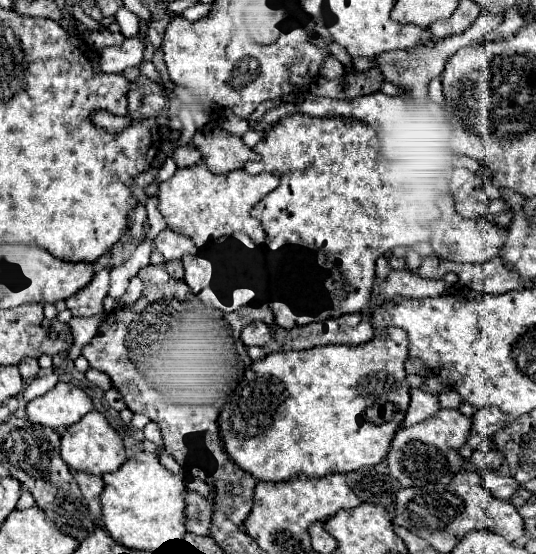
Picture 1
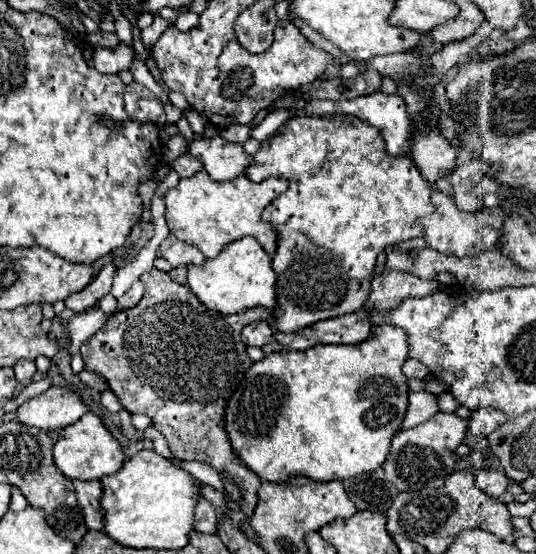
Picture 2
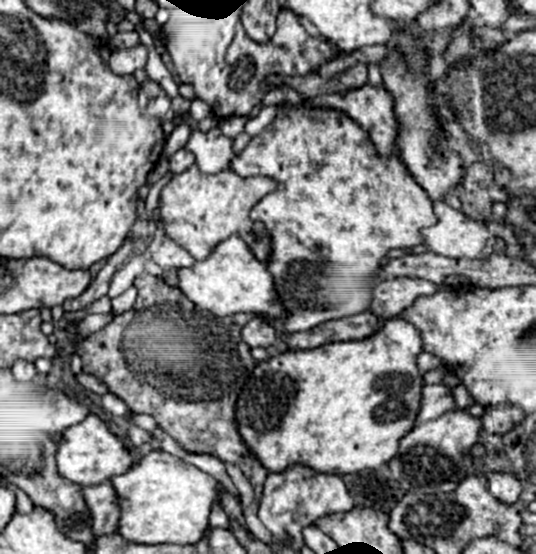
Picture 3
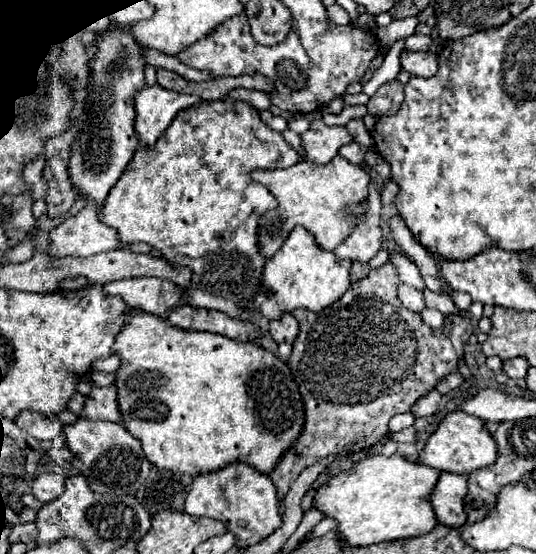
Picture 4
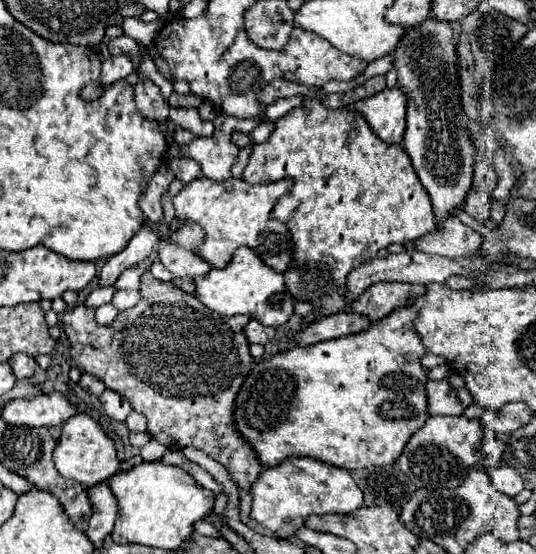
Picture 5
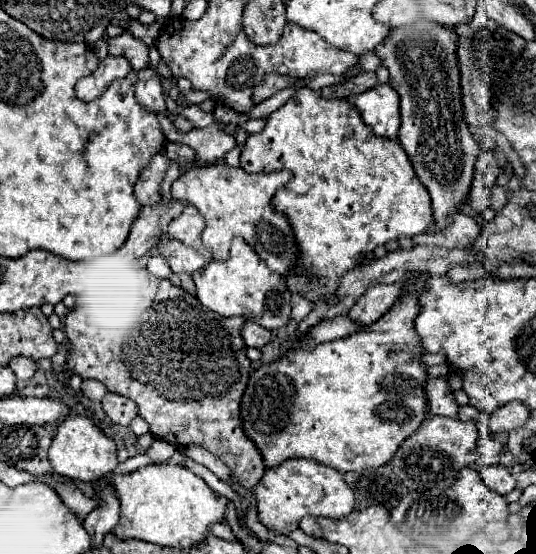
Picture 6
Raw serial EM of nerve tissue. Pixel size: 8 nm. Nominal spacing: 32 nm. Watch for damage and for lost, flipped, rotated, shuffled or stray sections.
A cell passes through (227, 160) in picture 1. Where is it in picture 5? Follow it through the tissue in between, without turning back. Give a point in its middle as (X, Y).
(216, 157)

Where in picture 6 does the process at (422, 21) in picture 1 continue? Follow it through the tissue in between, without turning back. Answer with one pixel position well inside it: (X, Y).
(397, 9)

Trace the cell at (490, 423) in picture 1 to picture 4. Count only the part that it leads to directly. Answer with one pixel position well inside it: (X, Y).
(37, 426)

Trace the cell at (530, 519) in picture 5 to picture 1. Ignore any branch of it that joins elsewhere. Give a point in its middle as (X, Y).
(531, 531)

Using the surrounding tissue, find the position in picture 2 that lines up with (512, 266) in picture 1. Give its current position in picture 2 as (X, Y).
(506, 262)

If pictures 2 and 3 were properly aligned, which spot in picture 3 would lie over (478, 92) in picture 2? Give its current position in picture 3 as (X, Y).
(469, 88)

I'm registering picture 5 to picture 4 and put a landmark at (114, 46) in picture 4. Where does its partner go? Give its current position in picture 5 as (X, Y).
(428, 43)

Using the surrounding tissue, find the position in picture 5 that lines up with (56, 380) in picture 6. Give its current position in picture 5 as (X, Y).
(55, 378)

